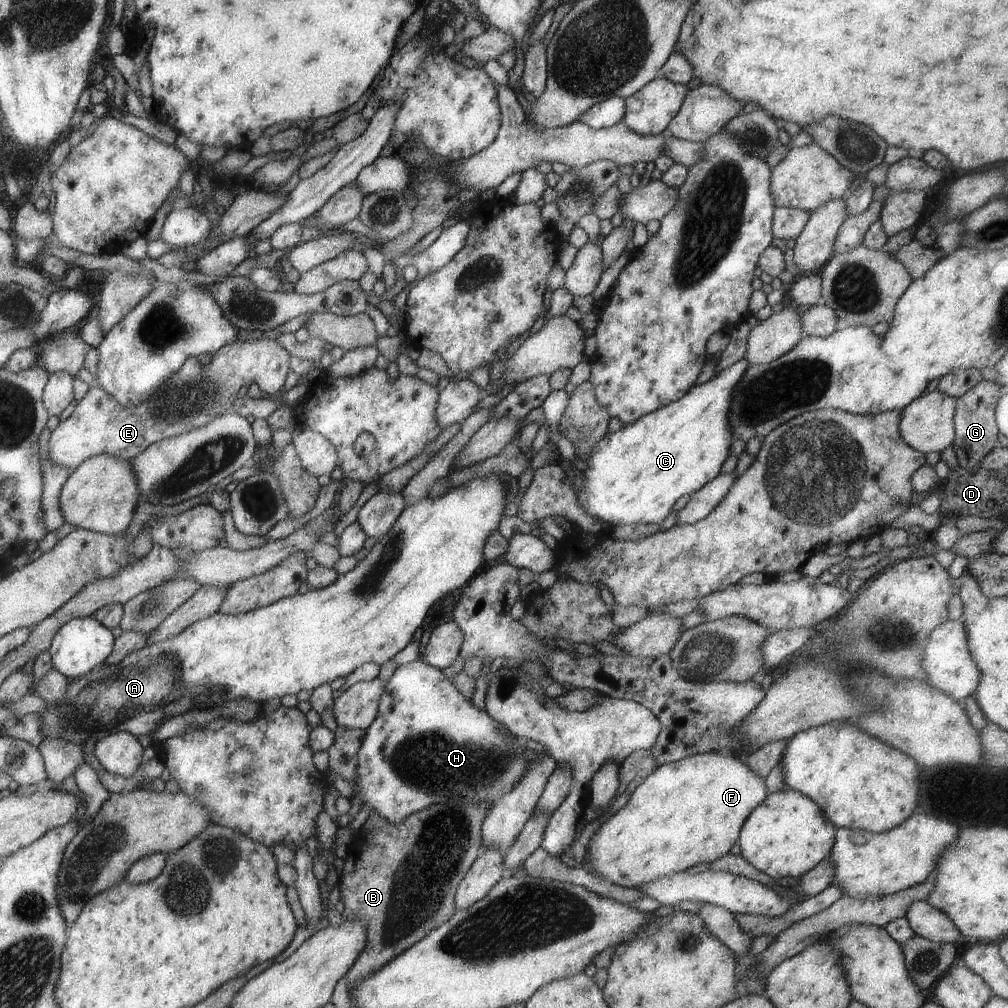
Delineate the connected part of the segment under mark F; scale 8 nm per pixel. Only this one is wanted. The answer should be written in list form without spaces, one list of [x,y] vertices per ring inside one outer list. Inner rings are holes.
[[[715,752],[715,753],[698,753],[695,755],[687,756],[682,760],[675,761],[674,763],[664,763],[658,765],[657,768],[649,775],[646,776],[628,796],[626,803],[617,809],[607,820],[599,826],[599,829],[592,834],[586,844],[586,854],[588,855],[588,863],[582,868],[591,874],[597,875],[623,888],[638,888],[643,884],[657,880],[659,877],[665,875],[669,876],[673,873],[685,871],[686,868],[691,868],[699,862],[705,864],[713,862],[720,856],[727,855],[731,846],[735,844],[738,839],[738,834],[743,824],[743,821],[749,816],[749,813],[758,804],[763,802],[763,799],[768,795],[765,790],[764,779],[759,778],[752,770],[749,770],[743,764],[741,757],[729,752]]]

